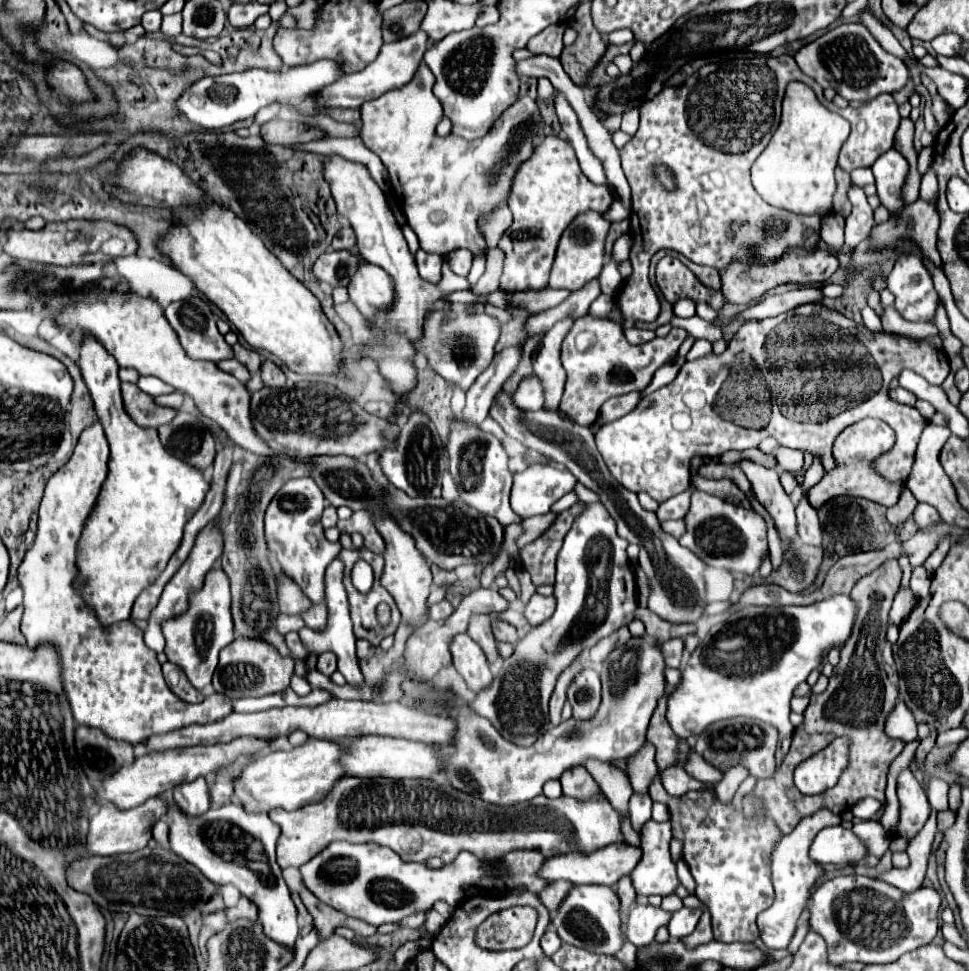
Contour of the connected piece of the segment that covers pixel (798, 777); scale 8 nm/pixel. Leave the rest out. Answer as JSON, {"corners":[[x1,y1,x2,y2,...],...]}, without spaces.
{"corners":[[837,737,829,747,805,759,795,769,795,787,805,795,823,793,827,787,833,787,841,773,849,767,849,739]]}

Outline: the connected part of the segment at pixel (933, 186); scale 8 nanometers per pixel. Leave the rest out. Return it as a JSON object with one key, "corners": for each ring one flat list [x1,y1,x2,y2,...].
{"corners":[[933,161,929,165,929,171,923,175,921,179,921,193,919,193,923,199,931,201,937,197,937,175,933,173]]}

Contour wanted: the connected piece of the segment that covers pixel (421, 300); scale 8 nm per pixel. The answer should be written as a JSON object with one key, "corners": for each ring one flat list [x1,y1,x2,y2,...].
{"corners":[[331,155,325,161,325,179,331,185,331,193,333,193,333,199,337,203,339,215,343,215,351,223,351,227,357,235,357,249,359,249,361,257,365,257,365,261,385,269,395,281,395,289,397,289,395,303,391,305,389,313,379,313,375,317,375,321,371,323,375,329,381,329,385,333,383,343,371,345,371,357,377,361,379,373,387,381,389,389,397,397,401,397,403,393,413,389,415,383,417,383,415,365,413,365,415,349,411,347,409,341,413,337,415,339,421,337,425,313,435,309,437,303,441,303,441,297,445,293,469,287,469,281,467,281,467,277,455,275,447,267,447,255,443,255,445,267,443,267,443,279,441,279,439,285,431,285,431,283,427,283,419,277,417,267,415,267,415,257,409,253,409,247,407,247,407,241,401,233,399,223,395,221,395,217,393,217,393,213,391,213,391,209,385,201,383,191,377,187,377,183,371,179,369,171,363,165,345,161,339,155]]}

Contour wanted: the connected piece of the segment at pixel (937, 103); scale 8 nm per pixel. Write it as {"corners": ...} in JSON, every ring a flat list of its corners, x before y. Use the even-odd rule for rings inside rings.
{"corners":[[935,93,935,95,931,95,931,111,933,111,933,117,935,117,935,121,937,121,937,127,941,129,947,121,949,121,949,117,951,117,951,113,949,113,949,109,947,109,947,105,943,105,943,99,939,97,939,93]]}

